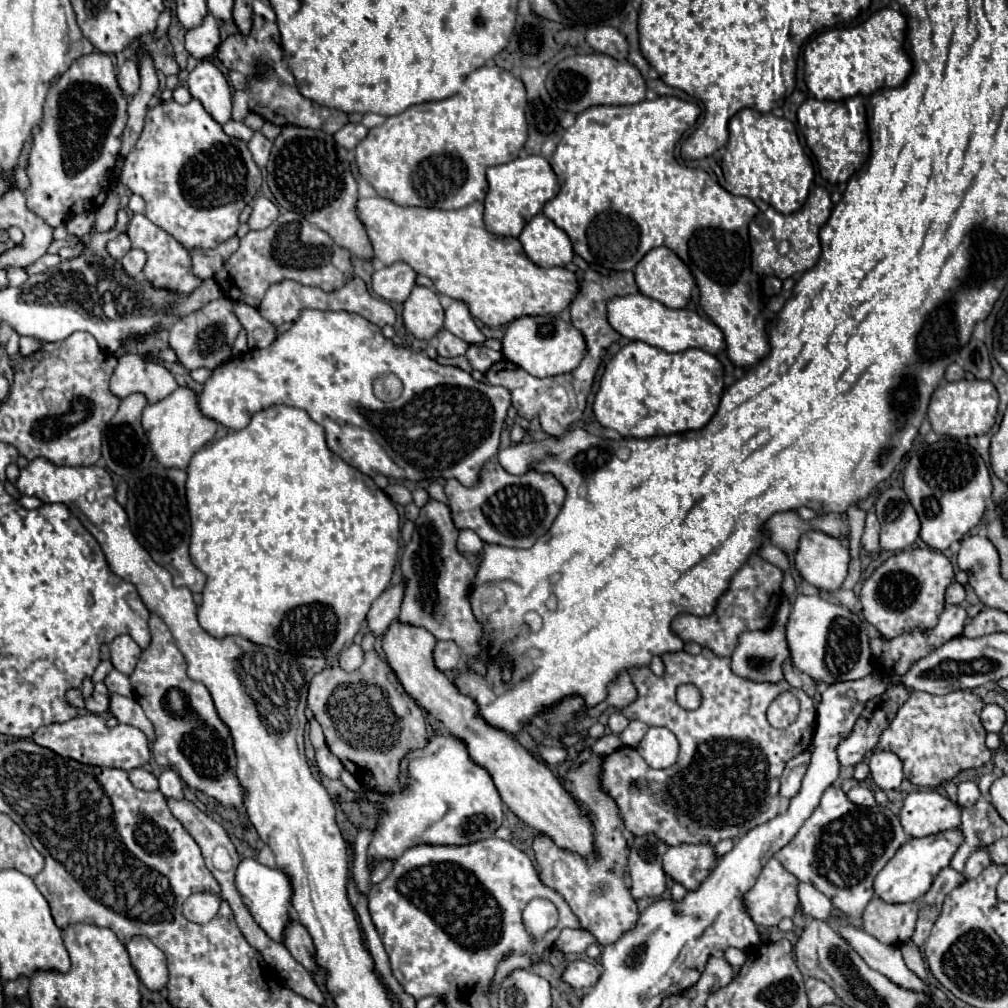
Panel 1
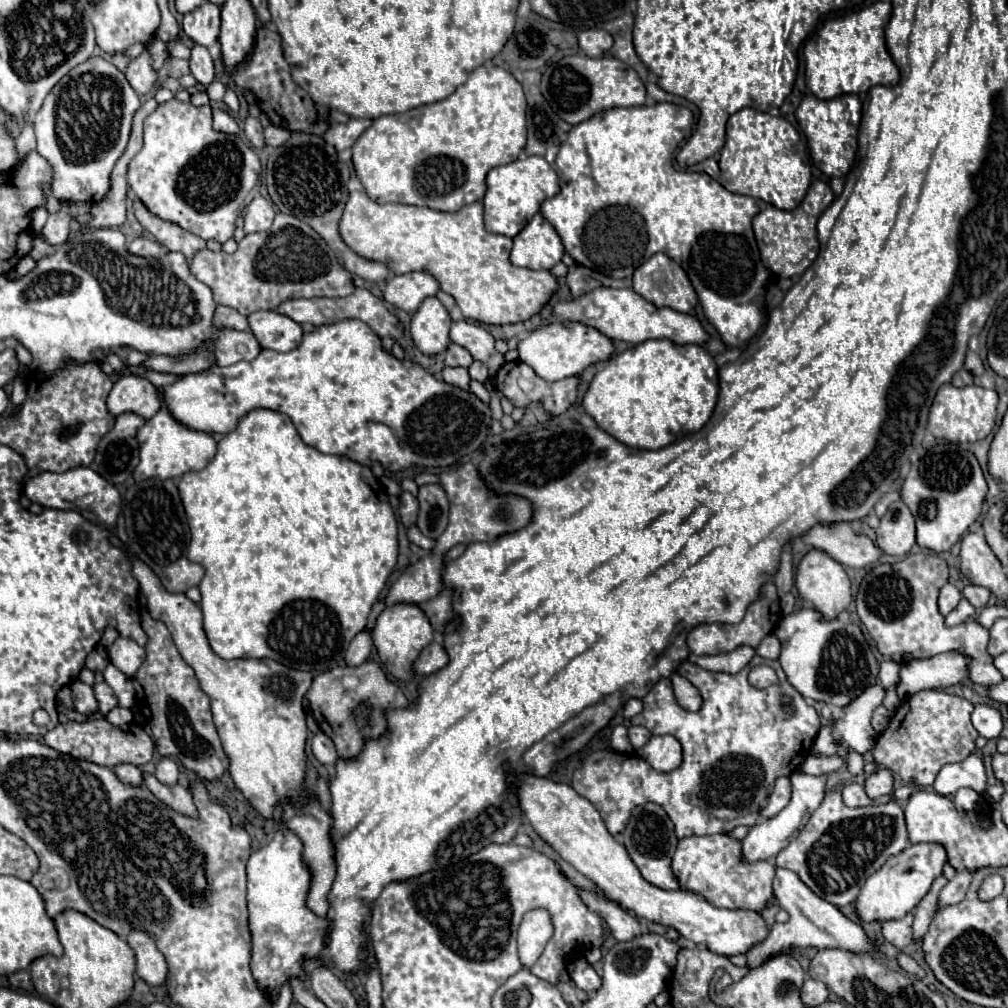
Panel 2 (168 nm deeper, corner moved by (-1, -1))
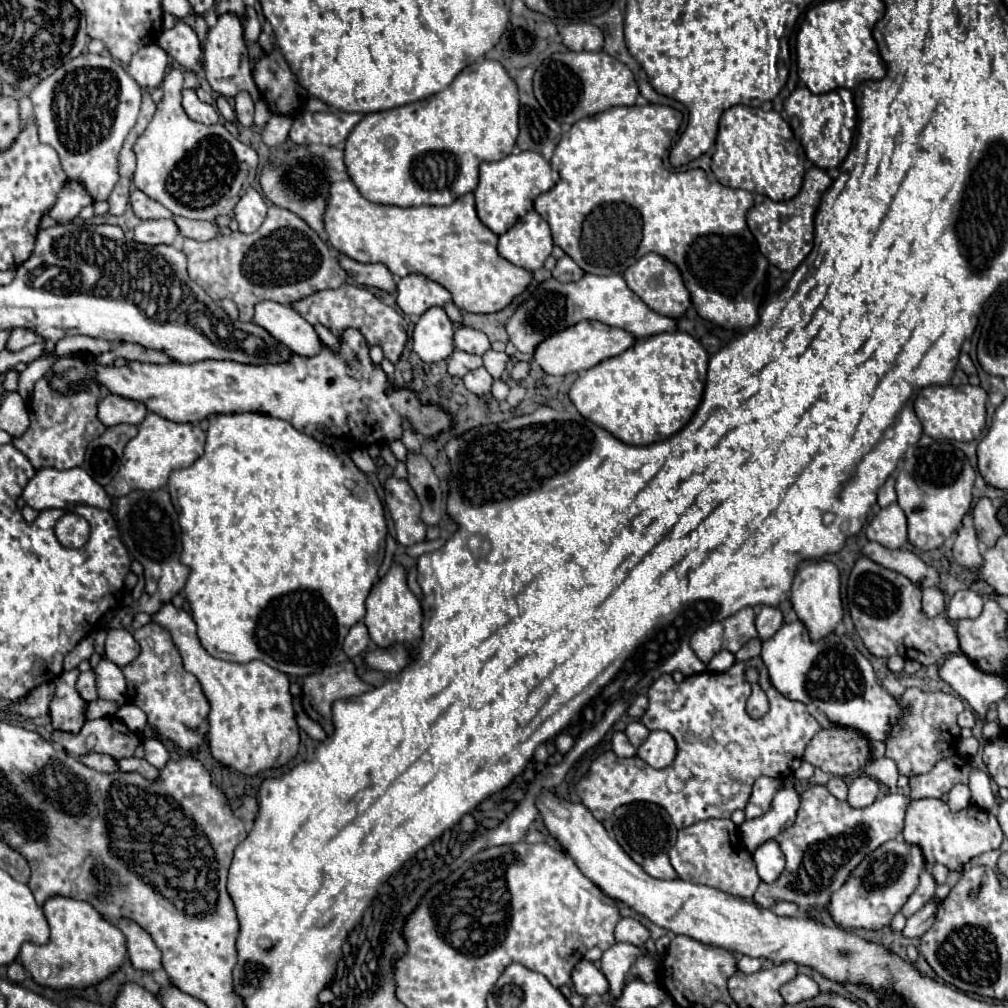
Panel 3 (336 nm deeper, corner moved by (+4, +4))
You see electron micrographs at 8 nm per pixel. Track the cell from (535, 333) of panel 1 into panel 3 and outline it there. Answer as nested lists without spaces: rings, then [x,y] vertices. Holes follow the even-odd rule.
[[[579,322],[577,326],[571,326],[569,330],[563,330],[551,338],[547,338],[543,344],[539,344],[533,360],[543,368],[543,372],[547,374],[555,374],[555,376],[563,376],[563,374],[571,374],[571,372],[581,372],[587,370],[607,358],[619,356],[621,352],[625,352],[627,348],[631,348],[635,344],[635,336],[621,330],[621,328],[611,328],[605,326],[601,322]]]

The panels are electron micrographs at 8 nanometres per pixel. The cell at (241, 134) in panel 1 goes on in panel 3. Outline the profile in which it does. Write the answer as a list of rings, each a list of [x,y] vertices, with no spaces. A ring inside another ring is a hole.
[[[183,90],[183,110],[195,122],[201,122],[201,124],[217,124],[219,122],[219,112],[211,104],[201,102],[197,98],[195,90]]]

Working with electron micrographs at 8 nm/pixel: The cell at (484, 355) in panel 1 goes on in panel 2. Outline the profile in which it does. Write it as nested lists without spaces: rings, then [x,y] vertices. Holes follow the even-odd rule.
[[[474,361],[472,365],[470,365],[470,377],[472,379],[476,379],[476,381],[480,381],[480,383],[484,383],[488,377],[490,377],[490,373],[488,373],[488,367],[482,363],[482,361]]]

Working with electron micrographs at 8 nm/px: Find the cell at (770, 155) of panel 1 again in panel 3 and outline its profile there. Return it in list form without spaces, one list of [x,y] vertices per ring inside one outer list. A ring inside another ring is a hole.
[[[733,106],[723,112],[719,120],[711,170],[723,186],[757,192],[769,196],[775,202],[789,200],[801,190],[805,174],[801,156],[785,150],[785,142],[791,138],[793,132],[779,112],[763,112],[761,108],[751,106]]]

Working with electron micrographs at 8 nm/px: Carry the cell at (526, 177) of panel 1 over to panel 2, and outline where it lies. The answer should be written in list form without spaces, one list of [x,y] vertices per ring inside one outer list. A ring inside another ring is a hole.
[[[538,155],[516,159],[508,165],[494,167],[486,177],[488,191],[484,195],[484,223],[490,233],[500,233],[506,237],[518,235],[522,227],[540,211],[540,205],[544,199],[554,197],[560,191],[558,175],[554,167]]]

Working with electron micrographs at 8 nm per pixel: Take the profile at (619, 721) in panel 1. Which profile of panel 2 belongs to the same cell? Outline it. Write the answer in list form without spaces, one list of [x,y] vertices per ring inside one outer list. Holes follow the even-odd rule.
[[[616,725],[616,727],[614,727],[612,737],[610,737],[610,745],[612,745],[612,749],[618,751],[618,753],[626,753],[626,755],[634,753],[634,749],[632,749],[632,745],[630,745],[630,741],[628,741],[628,729],[626,729],[624,725]]]

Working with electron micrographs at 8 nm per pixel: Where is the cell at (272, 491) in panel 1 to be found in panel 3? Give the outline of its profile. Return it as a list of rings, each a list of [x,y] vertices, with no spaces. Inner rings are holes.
[[[243,412],[243,414],[217,414],[215,420],[207,428],[205,452],[191,466],[173,470],[169,476],[169,494],[171,502],[179,514],[181,526],[181,562],[189,566],[189,578],[185,584],[185,598],[191,606],[191,616],[197,624],[197,636],[203,648],[213,656],[229,662],[251,662],[261,660],[267,666],[285,672],[289,676],[307,676],[321,672],[321,668],[335,662],[345,634],[351,626],[363,620],[365,616],[365,598],[373,584],[377,582],[377,572],[385,554],[385,512],[379,502],[375,488],[367,482],[367,476],[353,464],[349,454],[337,452],[331,446],[317,442],[315,438],[295,430],[289,422],[259,414],[259,412]]]

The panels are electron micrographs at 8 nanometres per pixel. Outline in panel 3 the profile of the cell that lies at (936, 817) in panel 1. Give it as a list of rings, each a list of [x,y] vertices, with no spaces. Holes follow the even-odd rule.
[[[923,798],[909,804],[903,838],[907,844],[915,844],[921,848],[927,866],[943,864],[947,866],[947,870],[961,870],[971,858],[989,850],[997,850],[1003,842],[1003,832],[997,818],[975,804],[953,814],[947,802],[939,798]]]

